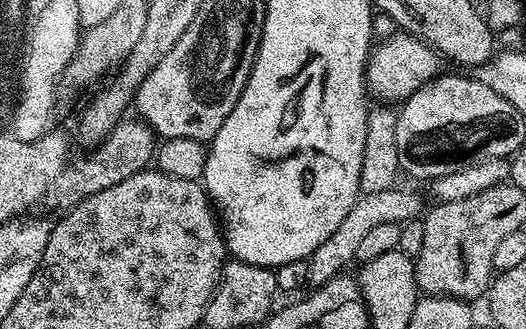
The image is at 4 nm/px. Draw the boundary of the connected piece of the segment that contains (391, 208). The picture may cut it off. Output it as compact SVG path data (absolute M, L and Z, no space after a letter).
M391 188L384 192L372 192L371 194L362 194L354 207L340 220L340 228L320 244L310 253L308 259L308 283L311 287L317 288L331 282L332 279L339 277L343 273L342 266L355 261L354 253L360 245L363 236L372 228L377 228L380 224L401 224L417 219L423 213L424 205L414 194L405 194L399 188Z

